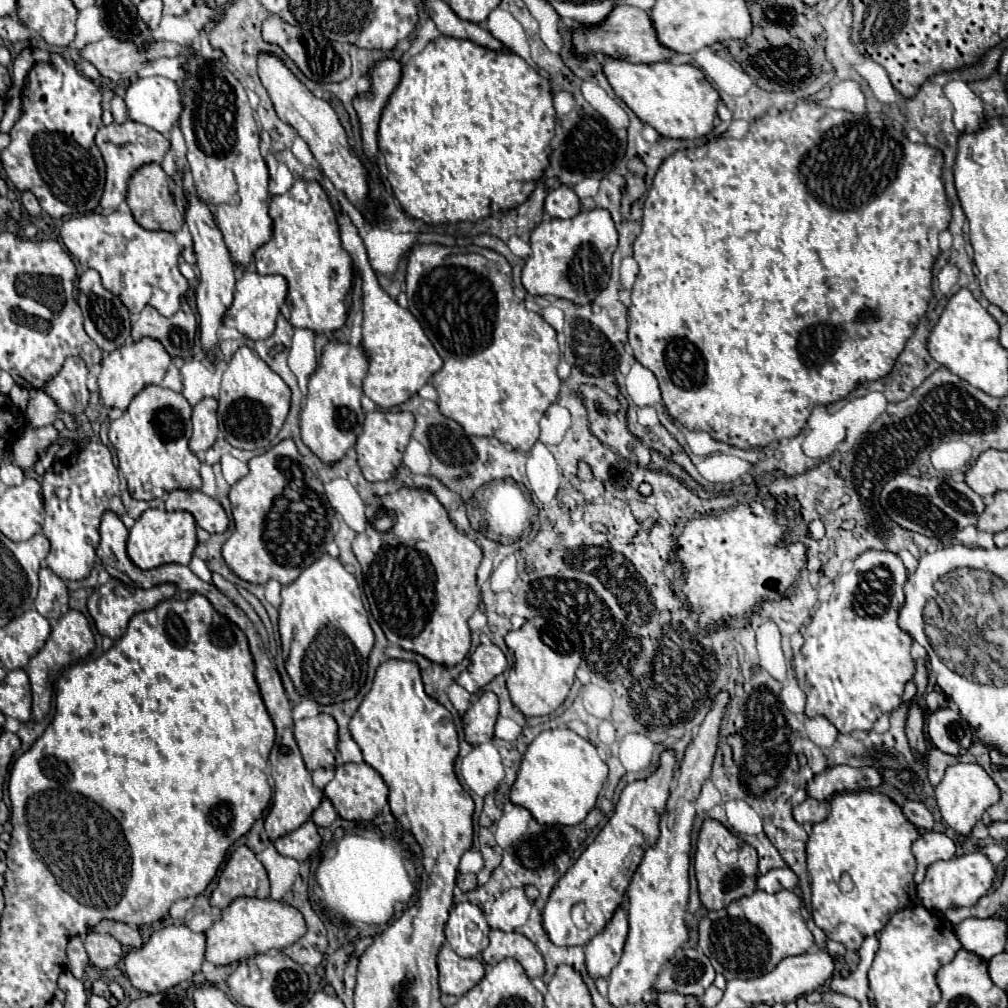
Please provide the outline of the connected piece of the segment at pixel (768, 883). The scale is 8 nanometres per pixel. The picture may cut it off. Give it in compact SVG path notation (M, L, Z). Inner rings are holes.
M789 867L771 869L769 873L757 877L757 887L767 893L777 893L781 889L793 889L795 885L797 885L797 875Z

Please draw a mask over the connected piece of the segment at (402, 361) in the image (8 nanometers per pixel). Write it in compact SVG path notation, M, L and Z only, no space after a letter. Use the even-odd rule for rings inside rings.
M339 213L337 221L341 229L343 249L351 255L355 267L361 271L361 277L363 277L363 341L361 345L365 347L369 355L369 371L367 371L367 377L363 379L363 391L379 407L389 409L389 407L405 403L411 395L415 395L429 381L429 377L441 369L443 361L439 353L435 351L433 343L427 339L419 321L411 315L411 311L399 307L397 301L391 299L385 293L385 289L379 285L377 275L371 269L369 259L365 255L361 237L357 235L357 229L353 227L351 219L345 213Z

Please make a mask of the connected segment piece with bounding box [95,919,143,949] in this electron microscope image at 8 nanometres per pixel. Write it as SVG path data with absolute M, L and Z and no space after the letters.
M105 919L105 921L101 921L101 923L95 925L95 931L97 933L109 933L109 935L113 935L125 947L139 949L143 945L137 927L131 927L127 923L117 923L117 921L107 921Z

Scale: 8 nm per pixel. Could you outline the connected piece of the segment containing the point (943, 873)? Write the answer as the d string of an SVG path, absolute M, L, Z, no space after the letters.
M975 851L969 855L961 855L957 859L949 861L937 861L933 863L927 873L923 883L919 885L919 899L927 911L933 911L935 915L945 913L949 907L973 907L991 887L995 881L997 869L989 861L987 855Z

